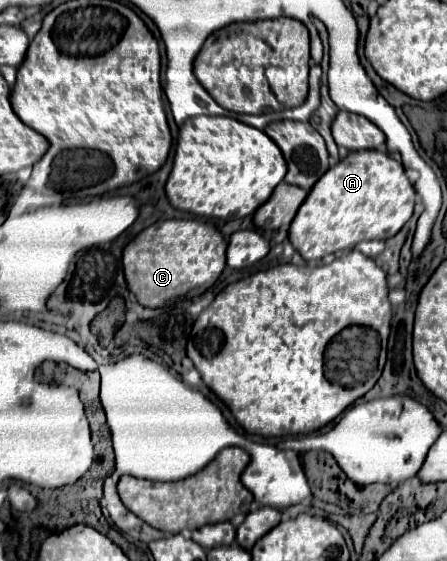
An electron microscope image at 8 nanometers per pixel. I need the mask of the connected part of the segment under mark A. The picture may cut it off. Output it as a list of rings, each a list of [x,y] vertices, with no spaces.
[[[351,151],[345,159],[341,159],[335,167],[331,167],[311,189],[311,193],[305,199],[305,205],[301,205],[299,215],[295,215],[295,221],[289,229],[289,241],[305,261],[311,259],[323,259],[325,255],[331,255],[339,249],[351,249],[357,243],[365,239],[389,239],[393,237],[413,215],[415,205],[415,189],[409,183],[403,165],[381,151]]]

